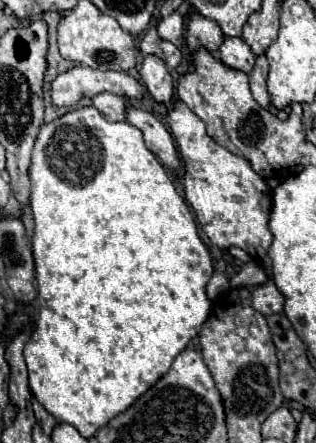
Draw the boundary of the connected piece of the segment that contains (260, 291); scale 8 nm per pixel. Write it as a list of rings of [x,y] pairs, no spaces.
[[[266,281],[252,291],[252,307],[264,315],[280,313],[284,309],[284,297],[272,281]]]

